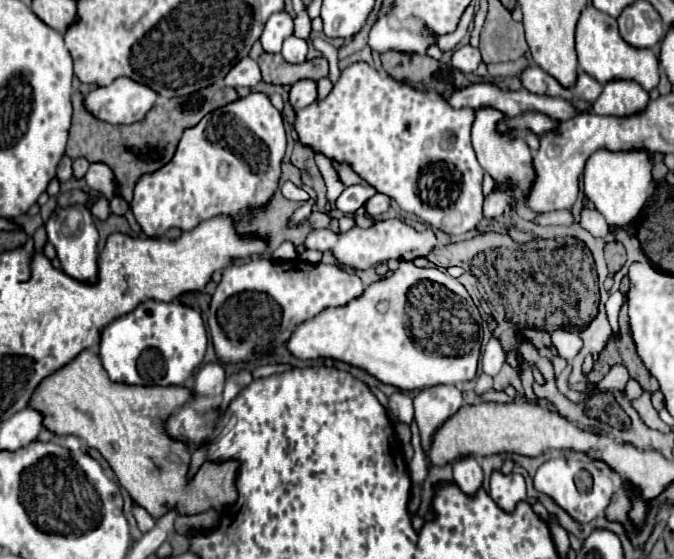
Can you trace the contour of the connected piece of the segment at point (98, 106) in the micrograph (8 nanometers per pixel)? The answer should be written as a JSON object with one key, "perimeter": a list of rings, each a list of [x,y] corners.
{"perimeter":[[[116,78],[110,86],[92,90],[84,102],[88,110],[110,124],[134,124],[142,120],[158,100],[158,94],[130,78]]]}

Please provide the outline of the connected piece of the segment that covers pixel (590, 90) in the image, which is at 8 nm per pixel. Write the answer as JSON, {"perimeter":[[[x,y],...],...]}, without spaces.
{"perimeter":[[[580,72],[580,80],[576,82],[576,88],[574,88],[574,96],[586,100],[586,102],[596,102],[596,98],[600,96],[602,92],[602,84],[598,80],[594,80],[592,76]]]}

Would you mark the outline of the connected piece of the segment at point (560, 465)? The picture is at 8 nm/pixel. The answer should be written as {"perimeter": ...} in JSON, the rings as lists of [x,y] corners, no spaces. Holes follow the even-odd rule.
{"perimeter":[[[552,458],[548,462],[544,462],[536,476],[534,476],[534,488],[546,496],[550,496],[562,510],[566,510],[578,524],[586,524],[590,520],[594,520],[596,516],[600,516],[606,506],[610,504],[610,498],[614,494],[614,488],[612,488],[612,482],[610,482],[610,476],[604,476],[602,472],[598,472],[598,468],[592,464],[592,462],[570,462],[570,460],[564,460],[564,458]],[[576,470],[588,470],[592,474],[592,488],[590,490],[584,490],[578,486],[578,480],[576,480]]]}

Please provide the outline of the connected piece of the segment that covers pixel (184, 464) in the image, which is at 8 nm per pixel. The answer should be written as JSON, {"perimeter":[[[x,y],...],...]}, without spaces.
{"perimeter":[[[86,348],[82,350],[74,360],[70,360],[66,366],[56,370],[54,374],[46,376],[36,390],[32,392],[28,406],[32,410],[38,410],[42,414],[42,426],[56,436],[78,436],[86,440],[90,448],[96,448],[114,474],[118,476],[120,484],[130,492],[132,500],[136,500],[140,506],[144,506],[154,518],[162,516],[162,506],[174,508],[178,506],[180,514],[198,514],[206,512],[208,508],[222,510],[224,506],[236,502],[236,462],[230,460],[228,464],[212,464],[204,462],[204,466],[198,470],[192,482],[186,480],[188,474],[188,462],[190,462],[190,450],[186,444],[180,444],[176,440],[168,440],[164,432],[164,420],[178,408],[190,402],[190,390],[180,388],[180,386],[126,386],[126,384],[116,384],[110,382],[100,356]]]}

